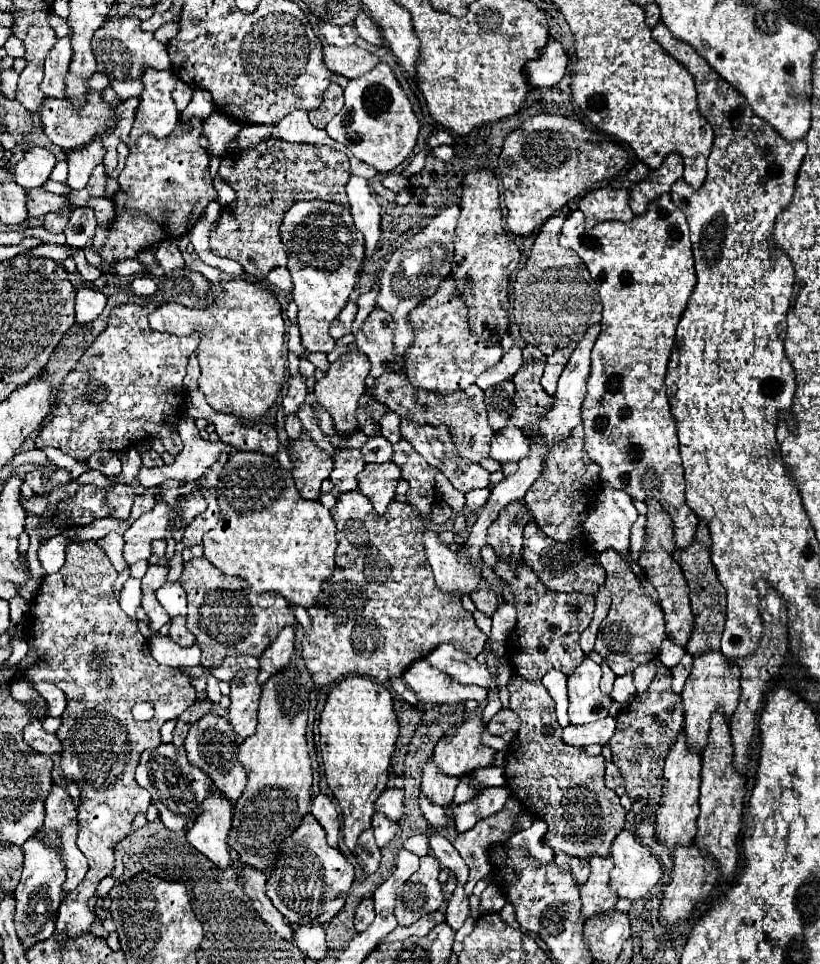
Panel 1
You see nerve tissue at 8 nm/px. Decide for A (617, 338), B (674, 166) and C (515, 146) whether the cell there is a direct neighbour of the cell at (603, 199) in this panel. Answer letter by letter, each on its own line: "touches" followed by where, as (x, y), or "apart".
A: touches (601, 222)
B: touches (629, 203)
C: touches (589, 191)

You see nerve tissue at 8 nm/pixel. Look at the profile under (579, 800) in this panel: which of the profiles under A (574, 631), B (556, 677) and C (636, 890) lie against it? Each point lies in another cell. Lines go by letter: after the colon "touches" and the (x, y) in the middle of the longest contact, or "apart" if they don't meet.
A: touches (527, 678)
B: touches (554, 703)
C: touches (613, 840)

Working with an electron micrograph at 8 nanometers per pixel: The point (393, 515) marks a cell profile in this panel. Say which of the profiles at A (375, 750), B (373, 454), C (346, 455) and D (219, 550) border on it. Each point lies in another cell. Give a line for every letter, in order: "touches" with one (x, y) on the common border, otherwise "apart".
A: touches (361, 676)
B: apart
C: touches (347, 491)
D: touches (334, 558)

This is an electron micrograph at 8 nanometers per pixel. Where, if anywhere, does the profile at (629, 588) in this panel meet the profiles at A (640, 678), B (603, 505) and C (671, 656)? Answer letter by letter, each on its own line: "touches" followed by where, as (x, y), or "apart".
A: touches (644, 664)
B: touches (616, 551)
C: touches (660, 648)

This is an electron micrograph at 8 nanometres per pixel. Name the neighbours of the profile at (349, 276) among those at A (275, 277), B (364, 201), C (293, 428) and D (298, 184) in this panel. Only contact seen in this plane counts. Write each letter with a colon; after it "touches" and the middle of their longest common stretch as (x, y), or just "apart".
A: touches (291, 280)
B: touches (361, 234)
C: apart
D: touches (289, 208)

